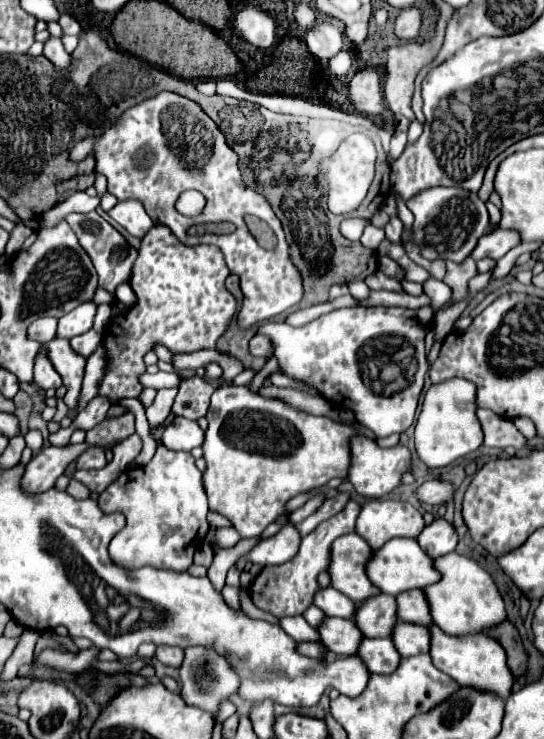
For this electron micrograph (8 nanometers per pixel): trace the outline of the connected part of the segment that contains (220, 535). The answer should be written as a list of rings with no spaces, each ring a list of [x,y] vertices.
[[[223,527],[223,529],[215,529],[213,535],[213,547],[215,549],[227,549],[233,547],[241,537],[237,537],[237,531],[233,527]]]

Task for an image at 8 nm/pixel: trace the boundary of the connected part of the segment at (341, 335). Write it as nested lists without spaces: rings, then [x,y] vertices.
[[[365,307],[365,309],[335,309],[305,327],[291,327],[287,323],[265,323],[257,333],[269,335],[275,345],[275,357],[285,375],[301,379],[319,389],[331,403],[351,407],[355,419],[371,429],[375,437],[391,433],[405,433],[415,423],[415,411],[423,389],[425,373],[429,371],[425,355],[425,335],[431,331],[431,307]]]

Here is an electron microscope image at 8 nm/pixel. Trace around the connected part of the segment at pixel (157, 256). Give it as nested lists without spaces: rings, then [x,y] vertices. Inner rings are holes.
[[[135,199],[119,201],[109,211],[109,217],[131,235],[139,239],[143,237],[129,281],[137,295],[137,303],[125,315],[111,319],[103,335],[103,345],[107,347],[107,367],[99,395],[105,395],[117,403],[123,397],[137,397],[137,393],[141,393],[143,387],[139,383],[139,375],[145,373],[143,355],[151,351],[153,343],[163,343],[173,353],[215,349],[215,341],[225,333],[229,319],[235,313],[235,299],[223,285],[229,269],[219,247],[183,245],[177,237],[173,237],[173,233],[169,233],[169,229],[157,225],[153,227],[143,203]]]

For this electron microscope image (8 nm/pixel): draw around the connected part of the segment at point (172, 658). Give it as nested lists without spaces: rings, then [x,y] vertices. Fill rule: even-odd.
[[[159,645],[159,647],[157,647],[155,657],[157,657],[161,663],[165,663],[165,665],[179,667],[179,665],[181,665],[181,661],[183,661],[183,649],[169,647],[169,645]]]

